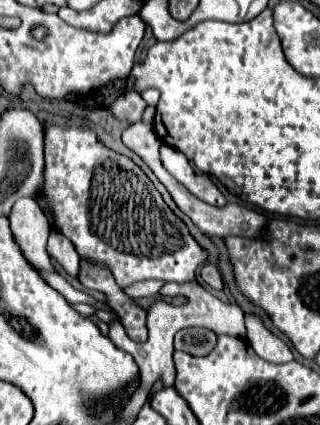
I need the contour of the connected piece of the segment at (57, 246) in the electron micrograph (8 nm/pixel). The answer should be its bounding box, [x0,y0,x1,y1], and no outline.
[47,232,79,276]

